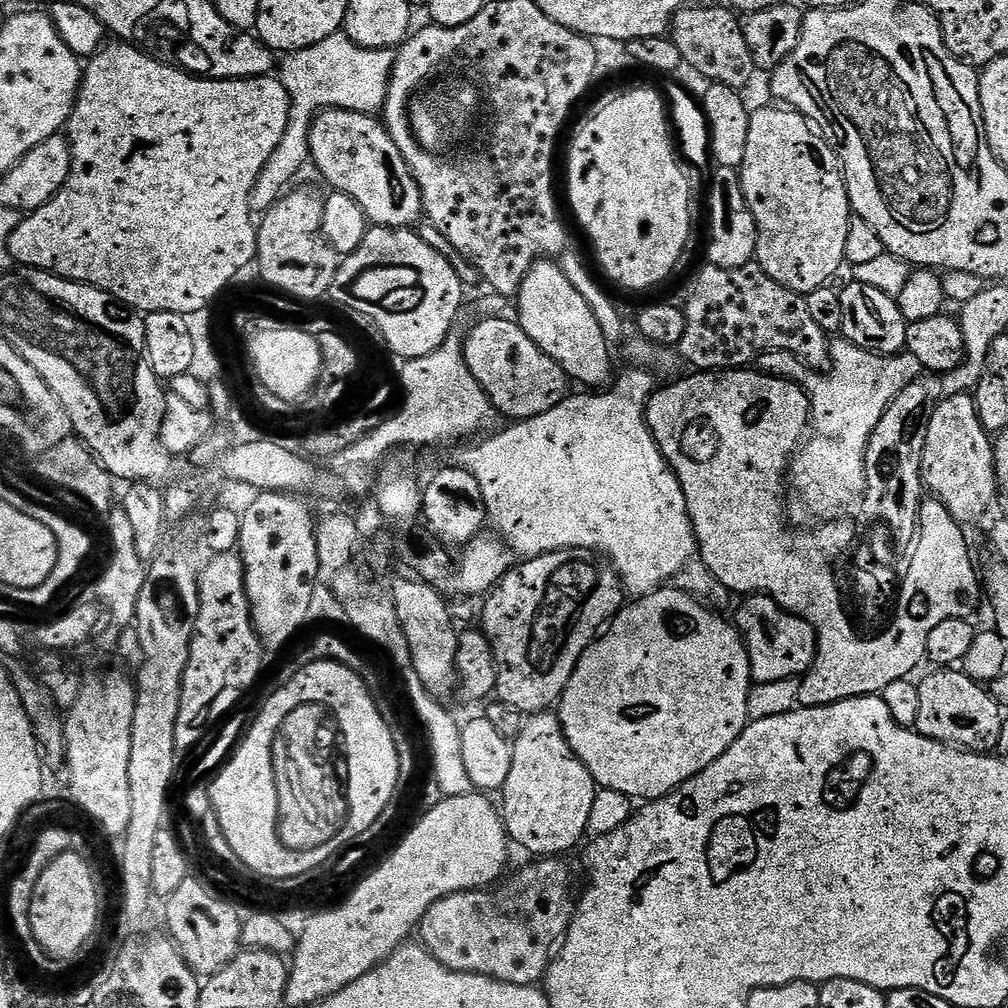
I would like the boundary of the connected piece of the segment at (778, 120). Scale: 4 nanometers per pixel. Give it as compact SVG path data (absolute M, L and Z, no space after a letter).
M775 106L776 108L760 108L751 113L748 117L750 122L750 134L746 134L746 154L742 158L739 166L740 185L742 186L742 194L746 198L746 202L750 206L750 210L754 214L754 222L756 223L756 258L755 263L759 264L762 270L766 270L766 274L770 274L770 278L774 278L774 282L778 282L782 286L786 286L790 290L801 294L807 294L825 287L836 276L836 271L840 267L845 267L846 261L846 230L850 230L850 222L854 215L852 204L848 201L848 187L844 185L844 174L840 167L840 157L837 156L824 137L819 131L798 112L793 112L787 106Z

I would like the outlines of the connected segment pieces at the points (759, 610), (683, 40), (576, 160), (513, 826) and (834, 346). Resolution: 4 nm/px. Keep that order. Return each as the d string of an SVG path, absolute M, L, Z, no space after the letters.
M752 594L734 615L734 623L744 638L756 684L800 678L816 660L816 632L802 618L790 614L767 594Z
M731 7L725 8L682 8L672 18L670 25L670 39L674 46L678 46L680 59L685 65L689 64L700 76L705 76L705 81L715 82L722 86L730 86L737 90L744 87L752 80L752 75L757 75L758 69L754 58L750 58L750 46L746 46L746 38L742 38L741 17Z
M628 88L625 92L608 92L592 108L592 113L580 124L580 129L572 136L572 145L568 148L568 200L572 203L572 212L580 219L586 235L596 247L596 256L604 267L604 272L616 284L624 288L633 288L640 292L643 288L652 288L660 284L676 268L676 263L684 256L688 248L688 239L692 236L692 192L688 189L688 176L680 169L674 136L670 131L670 116L666 111L666 100L652 88Z
M555 711L529 715L524 721L524 727L511 741L511 745L512 765L502 789L502 815L509 841L513 845L521 844L526 851L533 852L532 856L536 858L563 857L566 854L563 852L570 851L580 839L585 839L590 810L594 807L594 798L598 791L596 779L574 754Z
M836 339L830 344L830 363L826 370L810 369L789 352L767 352L758 361L759 371L769 376L783 376L799 384L808 394L810 428L813 433L816 431L816 437L809 439L793 456L790 488L796 491L805 510L820 522L843 517L844 511L863 497L864 455L870 438L890 402L922 374L918 358L906 350L896 355L880 355L862 350L849 340Z

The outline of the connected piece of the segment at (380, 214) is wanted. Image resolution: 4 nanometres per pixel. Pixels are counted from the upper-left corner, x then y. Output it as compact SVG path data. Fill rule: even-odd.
M328 108L312 122L308 135L311 163L329 189L345 192L362 206L373 225L381 228L416 226L424 216L420 187L406 166L406 158L394 146L390 134L375 115L341 108Z

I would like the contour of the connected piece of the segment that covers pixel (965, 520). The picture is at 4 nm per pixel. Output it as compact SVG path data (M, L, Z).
M960 392L957 396L945 395L944 399L940 401L940 404L934 410L934 418L930 418L930 430L926 430L926 450L924 451L924 457L922 458L922 470L920 476L924 480L924 487L935 499L941 500L946 506L946 510L950 510L950 514L961 526L969 526L975 520L980 520L988 512L988 507L993 507L994 501L998 496L998 489L996 486L996 467L994 466L994 440L982 426L982 418L978 414L978 406L976 405L975 395Z

